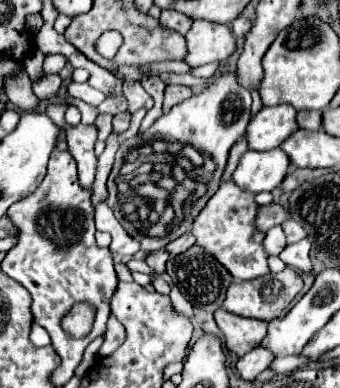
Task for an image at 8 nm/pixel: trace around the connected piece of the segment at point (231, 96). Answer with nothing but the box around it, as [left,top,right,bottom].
[106,71,252,251]

